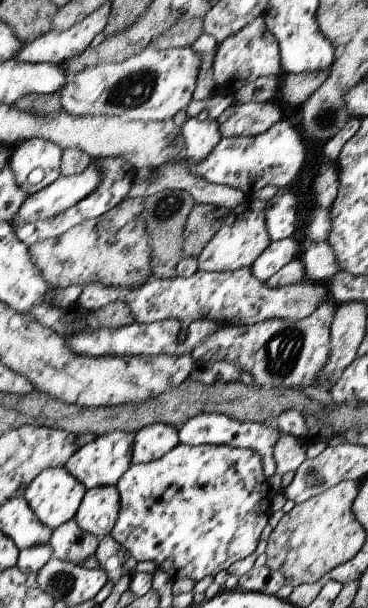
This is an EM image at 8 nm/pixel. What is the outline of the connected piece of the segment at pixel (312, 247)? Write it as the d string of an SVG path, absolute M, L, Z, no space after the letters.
M307 242L301 247L300 256L305 266L306 277L313 282L326 282L341 272L335 252L331 245L325 242Z

